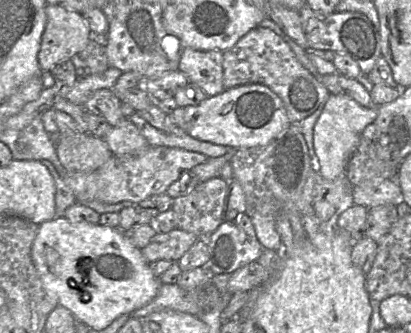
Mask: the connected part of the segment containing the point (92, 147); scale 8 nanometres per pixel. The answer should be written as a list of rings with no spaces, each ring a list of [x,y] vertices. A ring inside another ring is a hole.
[[[63,111],[54,116],[58,133],[52,133],[52,142],[62,166],[73,172],[93,172],[104,165],[112,152],[104,139],[88,132],[80,132],[75,120]]]

